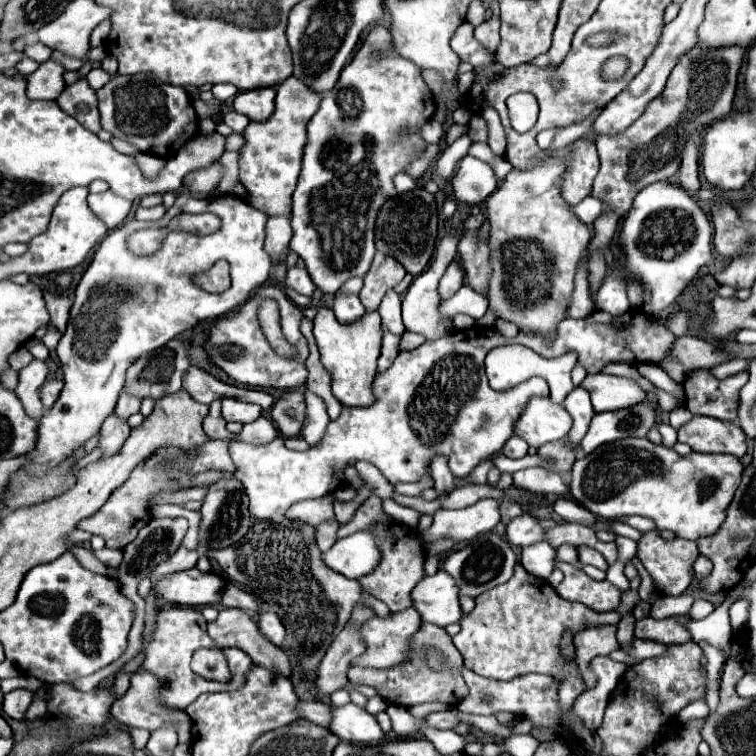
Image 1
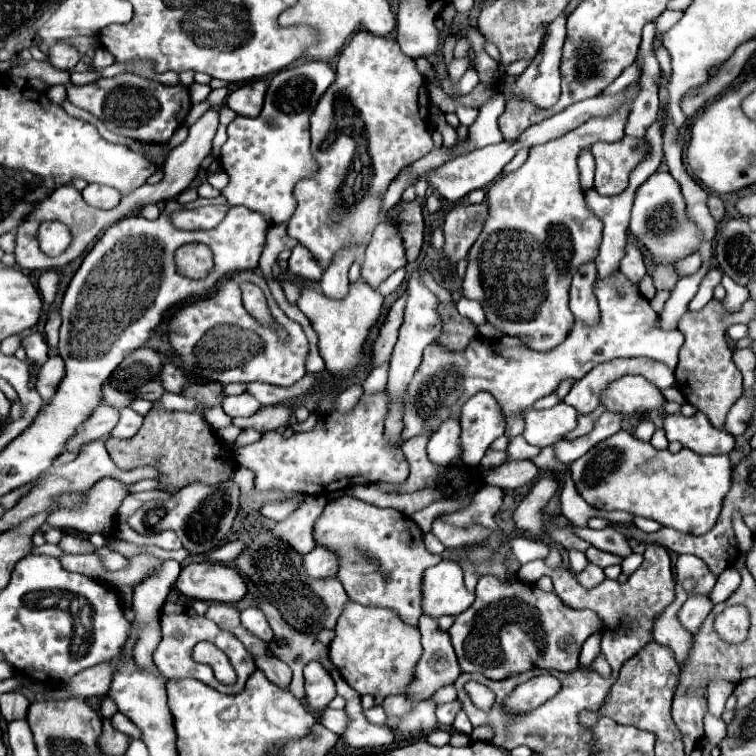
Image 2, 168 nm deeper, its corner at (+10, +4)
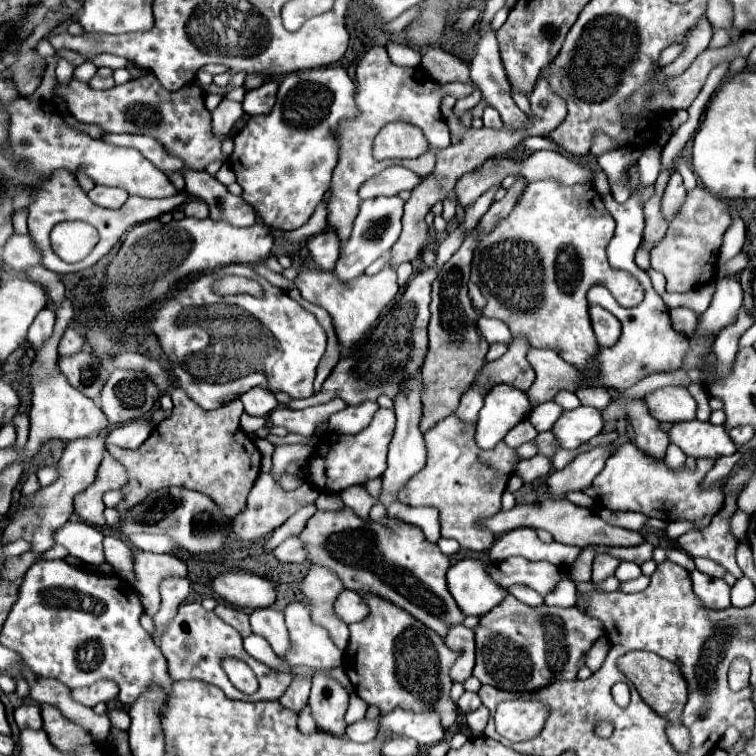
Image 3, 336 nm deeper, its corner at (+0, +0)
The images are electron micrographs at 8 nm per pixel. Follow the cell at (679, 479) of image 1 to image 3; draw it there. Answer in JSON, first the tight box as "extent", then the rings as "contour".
{"extent":[586,442,724,530],"contour":[[[622,442],[614,446],[610,458],[602,472],[594,478],[592,486],[586,488],[586,494],[594,502],[612,512],[642,512],[650,518],[664,518],[668,522],[690,522],[696,530],[702,530],[710,520],[722,510],[724,504],[724,482],[718,480],[712,486],[704,486],[704,476],[714,466],[712,458],[698,458],[696,468],[688,470],[670,470],[664,460],[650,458],[646,452],[638,450],[634,442]]]}

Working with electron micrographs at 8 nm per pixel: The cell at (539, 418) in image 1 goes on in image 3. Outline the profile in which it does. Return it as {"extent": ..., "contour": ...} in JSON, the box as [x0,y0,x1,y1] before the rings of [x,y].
{"extent":[552,406,604,448],"contour":[[[578,406],[574,410],[564,410],[558,422],[552,428],[558,444],[562,448],[578,448],[580,444],[588,442],[604,428],[600,410],[592,406]]]}

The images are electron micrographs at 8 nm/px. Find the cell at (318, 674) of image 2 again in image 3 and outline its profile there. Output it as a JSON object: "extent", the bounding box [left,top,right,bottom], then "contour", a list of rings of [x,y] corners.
{"extent":[308,674,348,736],"contour":[[[314,674],[308,704],[320,730],[344,736],[346,728],[344,714],[348,710],[348,692],[338,680],[326,674]]]}

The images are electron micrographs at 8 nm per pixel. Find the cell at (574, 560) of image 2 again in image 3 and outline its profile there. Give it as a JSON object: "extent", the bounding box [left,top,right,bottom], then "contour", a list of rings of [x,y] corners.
{"extent":[592,554,620,582],"contour":[[[596,554],[594,564],[592,564],[592,582],[600,582],[600,580],[612,576],[618,564],[620,562],[608,554]]]}

